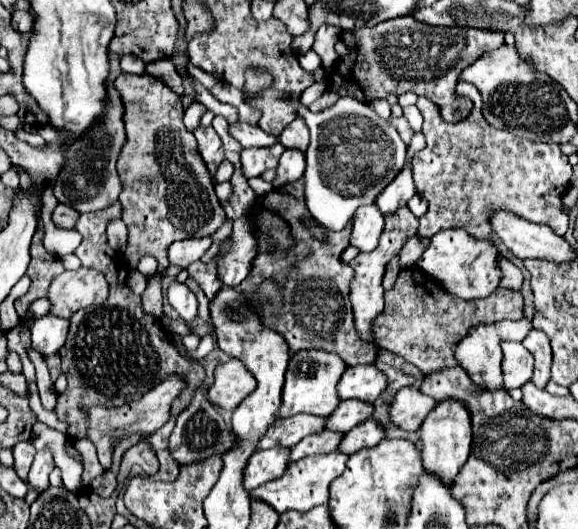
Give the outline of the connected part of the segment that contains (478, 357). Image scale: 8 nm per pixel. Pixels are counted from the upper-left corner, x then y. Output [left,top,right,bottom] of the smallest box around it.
[455,319,533,387]

